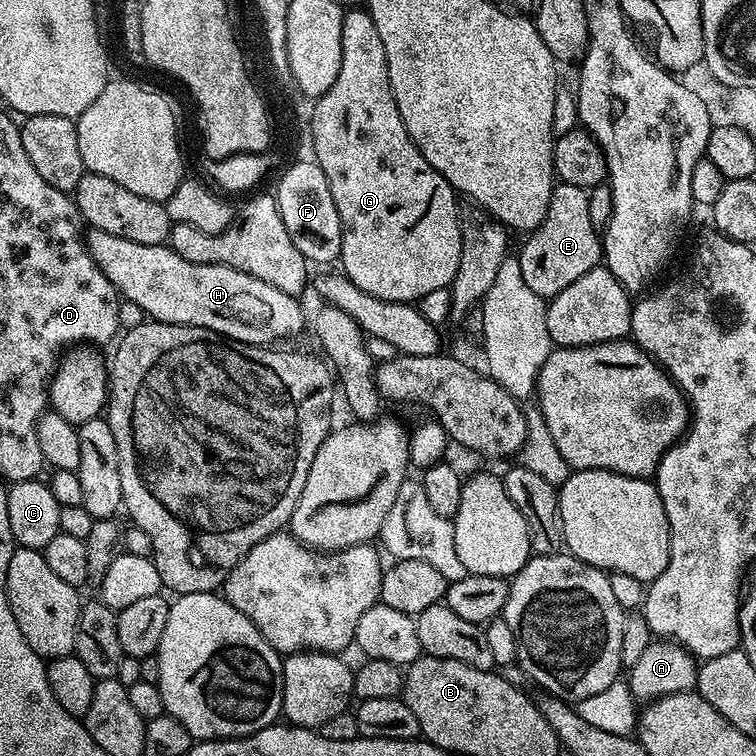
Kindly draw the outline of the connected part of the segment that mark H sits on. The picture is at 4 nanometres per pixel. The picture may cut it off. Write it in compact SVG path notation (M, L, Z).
M94 227L87 229L86 243L90 258L94 258L102 274L110 278L112 285L127 303L140 306L145 317L160 320L164 324L205 328L228 340L261 346L275 345L275 340L296 336L304 328L304 308L297 297L282 294L282 290L270 286L270 282L262 282L262 278L254 278L237 268L186 262L186 258L182 258L182 254L178 254L167 243L142 246L142 242L130 242L130 238L118 238L118 234L106 234L106 230Z

